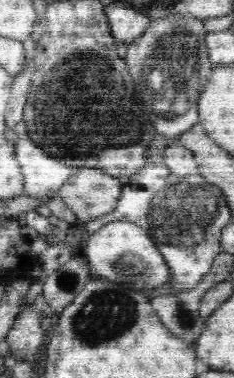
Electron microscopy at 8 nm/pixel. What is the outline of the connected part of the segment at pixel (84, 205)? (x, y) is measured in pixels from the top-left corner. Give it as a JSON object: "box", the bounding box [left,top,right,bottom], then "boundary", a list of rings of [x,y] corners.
{"box":[59,168,128,221],"boundary":[[[77,168],[63,187],[59,197],[80,221],[91,221],[111,213],[120,200],[128,177],[113,177],[103,169]]]}

